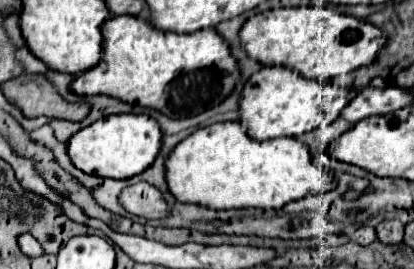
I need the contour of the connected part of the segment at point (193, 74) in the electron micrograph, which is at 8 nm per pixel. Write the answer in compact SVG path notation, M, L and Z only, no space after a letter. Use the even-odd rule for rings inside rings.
M113 16L103 24L103 60L71 84L75 94L109 94L129 104L155 108L171 118L219 106L237 86L241 68L231 46L213 28L193 34L163 32L141 16Z

